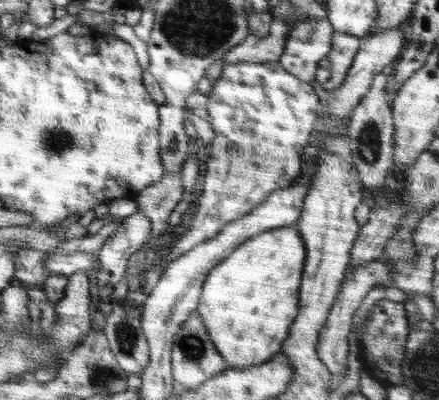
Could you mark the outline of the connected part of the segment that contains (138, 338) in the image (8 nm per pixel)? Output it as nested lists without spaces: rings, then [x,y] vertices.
[[[117,302],[105,318],[104,333],[109,348],[128,376],[139,376],[150,363],[149,345],[141,328],[141,318],[141,310],[125,310]]]

